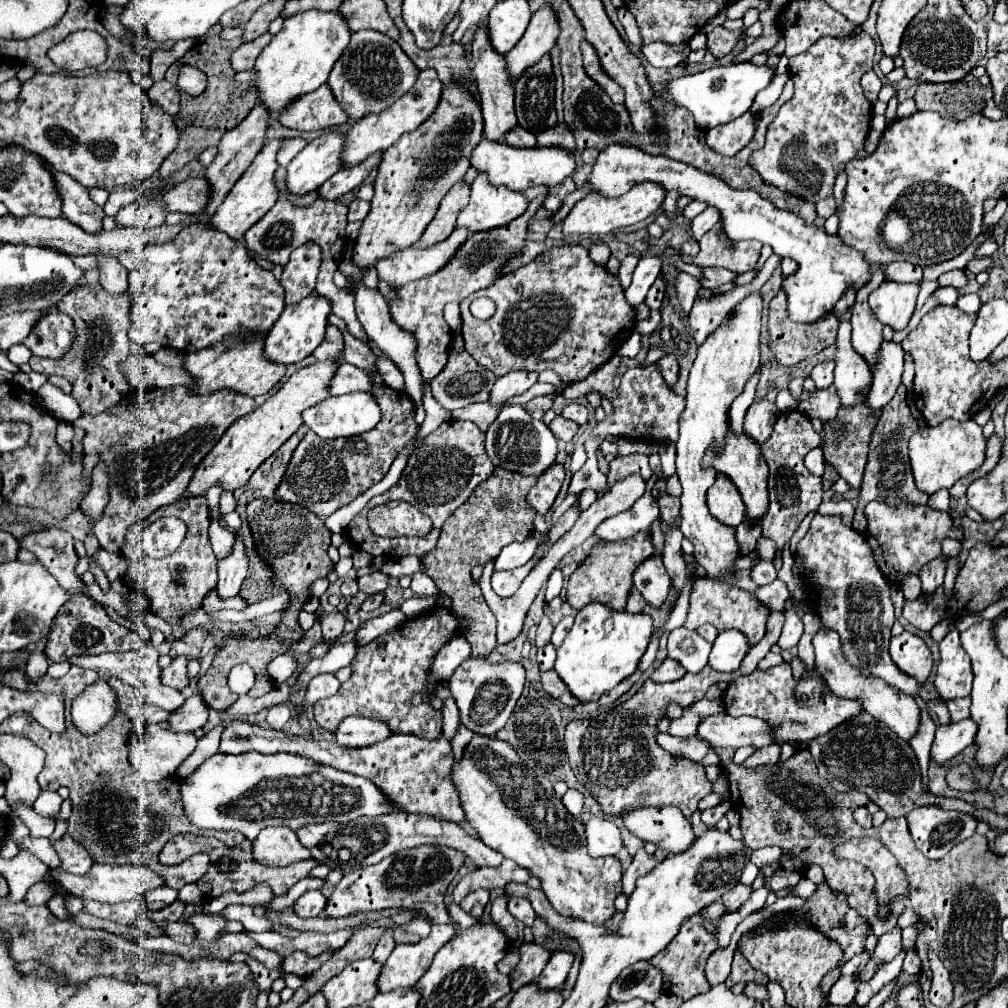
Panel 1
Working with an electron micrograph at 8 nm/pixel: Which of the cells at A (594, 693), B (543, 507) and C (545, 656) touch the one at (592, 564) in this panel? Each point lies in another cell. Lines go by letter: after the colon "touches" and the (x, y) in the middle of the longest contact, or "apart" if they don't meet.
A: touches (602, 604)
B: apart
C: apart

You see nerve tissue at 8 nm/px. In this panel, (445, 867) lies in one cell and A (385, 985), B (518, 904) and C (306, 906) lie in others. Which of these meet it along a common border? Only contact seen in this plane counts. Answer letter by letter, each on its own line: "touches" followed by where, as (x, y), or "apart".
A: touches (446, 923)
B: apart
C: touches (325, 905)

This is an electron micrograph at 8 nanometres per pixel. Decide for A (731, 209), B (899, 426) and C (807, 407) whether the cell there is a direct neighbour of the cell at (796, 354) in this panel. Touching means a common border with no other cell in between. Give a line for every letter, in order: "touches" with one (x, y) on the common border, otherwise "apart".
A: touches (792, 318)
B: apart
C: apart

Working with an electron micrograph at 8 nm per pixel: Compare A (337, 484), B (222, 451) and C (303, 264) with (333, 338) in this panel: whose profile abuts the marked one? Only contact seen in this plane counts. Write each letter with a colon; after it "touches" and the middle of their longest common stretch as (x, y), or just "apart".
A: touches (342, 337)
B: touches (328, 360)
C: apart

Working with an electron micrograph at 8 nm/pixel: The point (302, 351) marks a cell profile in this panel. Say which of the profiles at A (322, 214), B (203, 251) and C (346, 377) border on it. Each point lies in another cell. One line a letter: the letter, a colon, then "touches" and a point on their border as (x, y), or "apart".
A: touches (327, 298)
B: touches (277, 319)
C: apart

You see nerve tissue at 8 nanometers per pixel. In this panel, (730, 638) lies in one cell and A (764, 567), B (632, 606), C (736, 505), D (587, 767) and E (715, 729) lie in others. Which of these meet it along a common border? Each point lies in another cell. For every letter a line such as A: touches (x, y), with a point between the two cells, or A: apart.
A: apart
B: apart
C: apart
D: touches (731, 671)
E: apart

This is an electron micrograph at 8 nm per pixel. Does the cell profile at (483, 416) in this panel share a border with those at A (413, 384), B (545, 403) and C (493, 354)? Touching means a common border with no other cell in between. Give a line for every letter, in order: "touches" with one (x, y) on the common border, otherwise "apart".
A: apart
B: apart
C: apart

